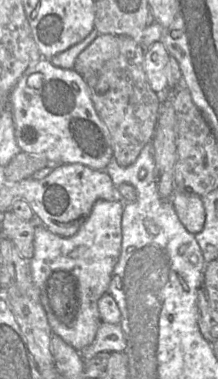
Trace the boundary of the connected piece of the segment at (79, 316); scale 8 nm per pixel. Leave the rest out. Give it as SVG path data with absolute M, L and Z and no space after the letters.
M97 201L87 220L71 237L56 235L40 223L35 225L34 254L28 261L32 282L39 290L40 302L53 335L59 336L79 352L91 344L101 324L98 300L108 292L112 272L120 256L123 209L124 203L120 201Z

